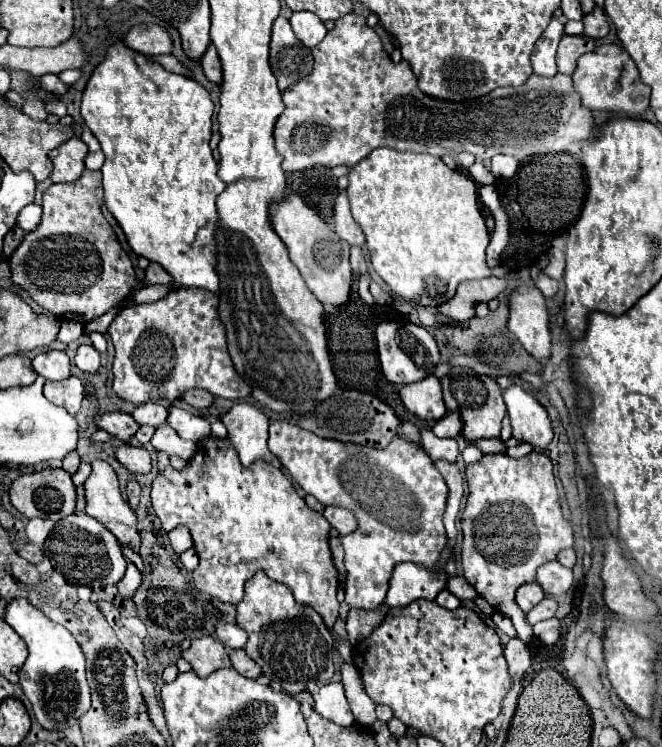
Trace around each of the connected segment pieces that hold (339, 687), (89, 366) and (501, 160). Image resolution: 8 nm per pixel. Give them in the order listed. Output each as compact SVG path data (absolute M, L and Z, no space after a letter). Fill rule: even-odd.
M330 682L321 685L319 691L313 693L313 699L315 699L313 709L325 719L331 719L337 725L355 725L355 717L345 697L343 683Z
M79 345L75 353L75 365L85 373L95 373L99 367L99 351L93 345Z
M495 155L491 159L491 171L495 177L513 177L517 171L517 161L509 155Z

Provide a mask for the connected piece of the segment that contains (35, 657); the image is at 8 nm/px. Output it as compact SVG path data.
M15 599L7 605L5 621L25 641L29 657L19 671L19 685L31 701L35 719L47 731L65 731L91 707L89 685L85 679L85 655L75 637L63 627L47 619L27 599Z

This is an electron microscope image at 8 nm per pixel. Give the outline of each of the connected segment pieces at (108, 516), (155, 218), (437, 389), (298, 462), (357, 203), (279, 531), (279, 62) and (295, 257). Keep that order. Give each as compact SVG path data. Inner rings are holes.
M95 459L91 463L93 471L85 481L85 513L91 515L93 519L97 519L99 523L103 523L121 543L133 547L135 551L139 551L139 535L137 535L137 519L135 513L131 511L131 507L127 505L127 501L123 501L121 491L119 491L119 481L117 481L117 473L113 471L113 467L103 461L103 459Z
M115 39L107 45L105 59L93 69L85 85L81 117L105 153L101 167L105 205L121 225L131 249L163 265L175 279L173 287L201 287L217 293L215 241L211 239L217 223L215 199L225 189L225 183L217 177L217 163L209 149L213 117L209 93L197 81L165 71L151 57L131 51L121 39Z
M429 375L419 383L403 387L399 391L399 399L413 415L421 419L439 421L443 415L447 415L447 407L443 403L443 393L441 393L441 381L435 375Z
M275 421L269 425L269 449L279 457L307 495L313 495L323 505L347 507L355 513L358 528L343 537L347 569L345 601L349 607L375 609L385 599L387 609L401 609L417 599L431 601L437 593L447 589L449 575L445 567L451 557L451 545L449 541L445 545L447 535L441 521L447 485L421 447L415 447L401 437L395 437L385 449L341 443L317 437L315 433L285 421ZM437 559L439 567L427 571ZM417 563L425 565L425 569Z
M385 147L377 149L349 169L347 197L353 219L365 233L373 269L391 287L391 291L405 301L433 309L447 303L461 281L489 276L501 278L510 272L505 266L487 267L485 249L489 245L489 233L485 219L477 209L475 183L467 173L449 169L441 157L399 153Z
M209 437L199 443L195 457L183 471L167 467L159 473L159 477L153 481L151 499L153 509L161 519L165 531L175 529L177 525L189 527L195 541L195 551L199 555L199 567L193 571L195 587L199 591L223 603L237 605L243 599L245 583L257 571L265 571L271 579L277 579L279 583L287 585L297 603L315 609L323 617L325 625L333 629L333 623L339 617L339 601L335 597L337 571L331 563L331 551L327 541L331 525L321 513L311 511L305 505L305 501L293 489L293 483L279 469L271 467L265 461L255 461L249 467L243 467L227 439L219 441Z
M277 17L271 35L271 69L277 75L279 89L285 91L289 85L309 75L311 67L311 51L293 35L289 21L285 17Z
M289 193L287 199L279 203L279 207L271 207L271 223L277 235L289 249L289 257L295 267L301 271L309 291L321 301L323 307L335 311L349 299L351 289L351 267L349 267L349 247L343 243L335 231L313 211L305 205L299 195Z

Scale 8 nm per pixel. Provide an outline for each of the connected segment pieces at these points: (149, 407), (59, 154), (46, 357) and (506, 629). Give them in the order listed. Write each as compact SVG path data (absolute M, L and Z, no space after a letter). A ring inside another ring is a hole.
M143 403L143 405L137 405L135 413L133 413L133 419L139 423L139 425L151 425L151 427L159 427L167 421L167 415L169 415L169 409L167 405L163 403Z
M71 137L67 143L59 145L49 153L49 159L53 161L53 183L69 183L77 181L85 169L85 157L87 157L87 145L81 141L81 137Z
M49 351L49 353L41 353L33 359L33 369L49 379L49 381L61 381L67 379L71 375L71 361L67 357L65 351Z
M495 611L495 613L491 615L491 619L493 619L493 623L495 623L503 633L507 633L509 637L515 637L515 629L513 629L513 625L511 625L511 621L509 621L507 617L503 617L501 613Z

